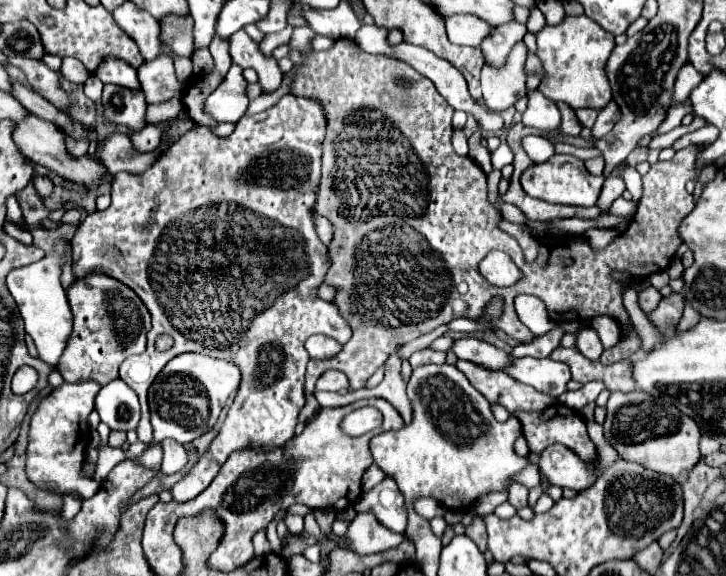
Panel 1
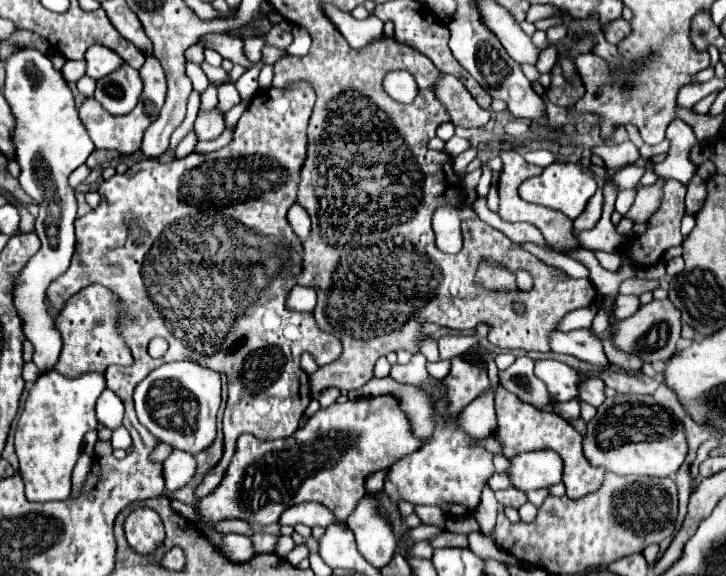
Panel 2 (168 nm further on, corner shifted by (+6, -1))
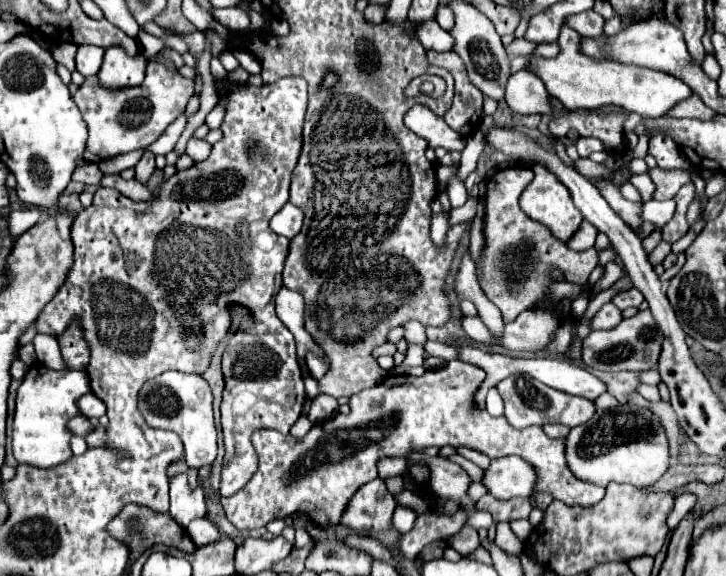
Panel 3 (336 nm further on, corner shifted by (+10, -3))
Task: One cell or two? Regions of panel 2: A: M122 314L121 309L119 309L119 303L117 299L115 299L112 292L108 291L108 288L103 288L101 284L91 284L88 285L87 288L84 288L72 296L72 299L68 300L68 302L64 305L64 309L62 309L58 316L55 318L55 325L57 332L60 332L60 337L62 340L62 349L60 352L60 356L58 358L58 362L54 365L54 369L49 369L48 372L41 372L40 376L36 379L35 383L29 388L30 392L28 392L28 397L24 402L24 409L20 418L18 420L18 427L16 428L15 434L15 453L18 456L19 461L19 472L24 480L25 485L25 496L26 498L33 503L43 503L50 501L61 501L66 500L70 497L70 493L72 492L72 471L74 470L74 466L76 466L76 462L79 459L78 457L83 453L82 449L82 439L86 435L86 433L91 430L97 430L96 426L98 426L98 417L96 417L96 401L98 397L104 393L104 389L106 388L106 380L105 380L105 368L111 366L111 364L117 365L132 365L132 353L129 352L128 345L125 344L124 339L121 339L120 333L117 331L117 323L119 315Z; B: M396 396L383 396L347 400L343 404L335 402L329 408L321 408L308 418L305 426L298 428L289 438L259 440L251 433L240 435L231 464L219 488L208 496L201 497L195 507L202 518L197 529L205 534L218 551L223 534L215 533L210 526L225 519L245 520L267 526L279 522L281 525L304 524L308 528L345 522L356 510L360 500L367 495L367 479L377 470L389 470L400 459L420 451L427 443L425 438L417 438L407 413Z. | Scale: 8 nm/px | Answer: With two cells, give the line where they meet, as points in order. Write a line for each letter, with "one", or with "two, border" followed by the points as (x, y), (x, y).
A: two, border (54, 369), (67, 376), (76, 376), (86, 371), (97, 371), (103, 374)
B: two, border (279, 521), (281, 514), (288, 507), (301, 502), (322, 503), (342, 521)

